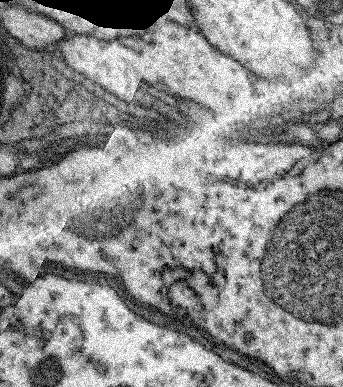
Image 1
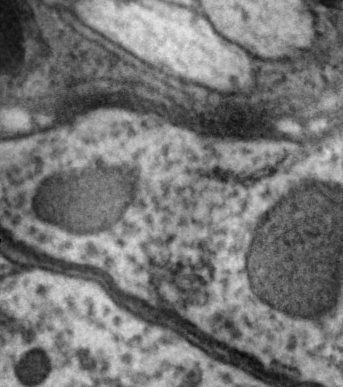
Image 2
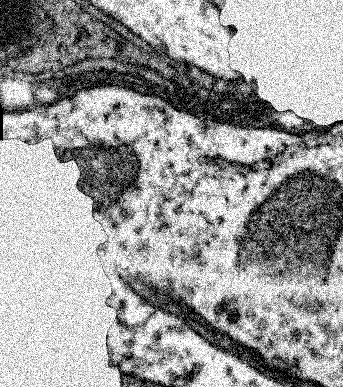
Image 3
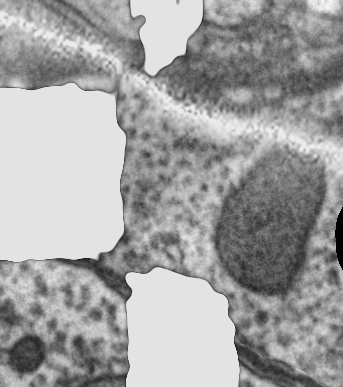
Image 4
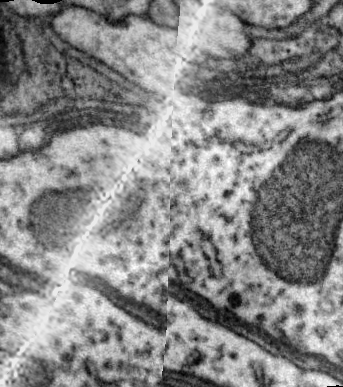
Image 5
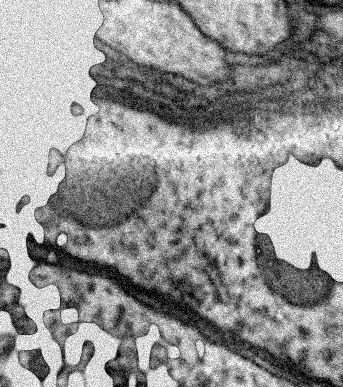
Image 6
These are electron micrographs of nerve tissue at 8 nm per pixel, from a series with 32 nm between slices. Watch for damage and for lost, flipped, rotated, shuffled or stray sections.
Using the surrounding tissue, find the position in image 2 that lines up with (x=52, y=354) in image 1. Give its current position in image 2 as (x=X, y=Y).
(x=38, y=348)

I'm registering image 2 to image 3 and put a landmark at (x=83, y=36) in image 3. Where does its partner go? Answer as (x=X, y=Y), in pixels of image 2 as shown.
(x=75, y=56)

